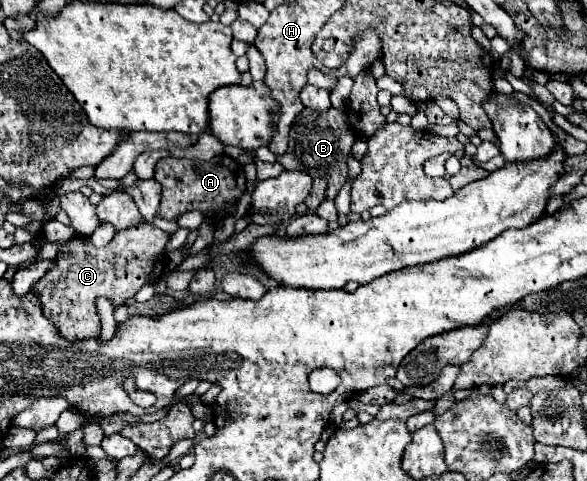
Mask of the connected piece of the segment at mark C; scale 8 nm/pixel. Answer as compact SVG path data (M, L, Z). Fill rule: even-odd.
M145 222L115 232L113 240L103 248L95 248L89 236L77 236L59 244L55 266L33 284L31 292L37 296L43 316L55 324L57 332L65 340L97 338L101 332L97 298L105 296L111 300L113 308L119 308L127 304L127 300L133 298L141 286L149 284L151 276L153 282L155 276L156 281L161 278L166 259L159 257L166 257L167 240L169 234Z

